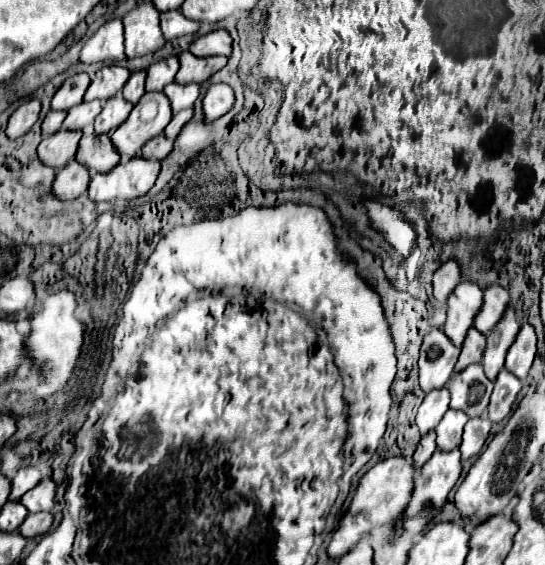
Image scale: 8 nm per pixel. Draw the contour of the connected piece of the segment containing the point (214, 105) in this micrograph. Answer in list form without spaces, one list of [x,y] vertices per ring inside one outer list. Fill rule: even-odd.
[[[211,84],[203,98],[205,122],[213,122],[233,106],[233,90],[227,84]]]

